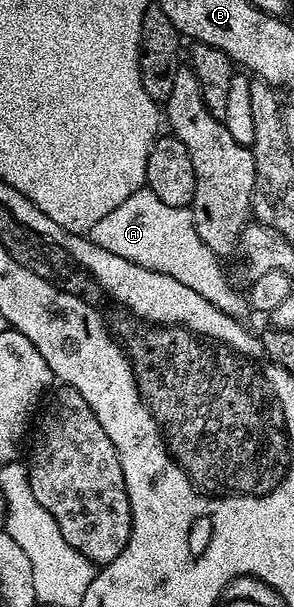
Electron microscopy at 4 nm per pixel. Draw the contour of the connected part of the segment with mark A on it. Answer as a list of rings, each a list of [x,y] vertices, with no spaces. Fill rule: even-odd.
[[[145,185],[130,193],[118,209],[106,213],[106,217],[102,217],[102,221],[91,227],[86,235],[94,245],[106,249],[106,253],[114,253],[114,257],[122,257],[154,273],[174,277],[174,281],[194,289],[198,297],[206,297],[206,301],[210,301],[214,309],[226,313],[226,317],[243,324],[249,322],[248,318],[253,318],[254,312],[247,294],[228,284],[228,277],[220,264],[223,263],[221,256],[210,250],[202,237],[198,237],[191,207],[166,205],[166,201],[159,199]]]

